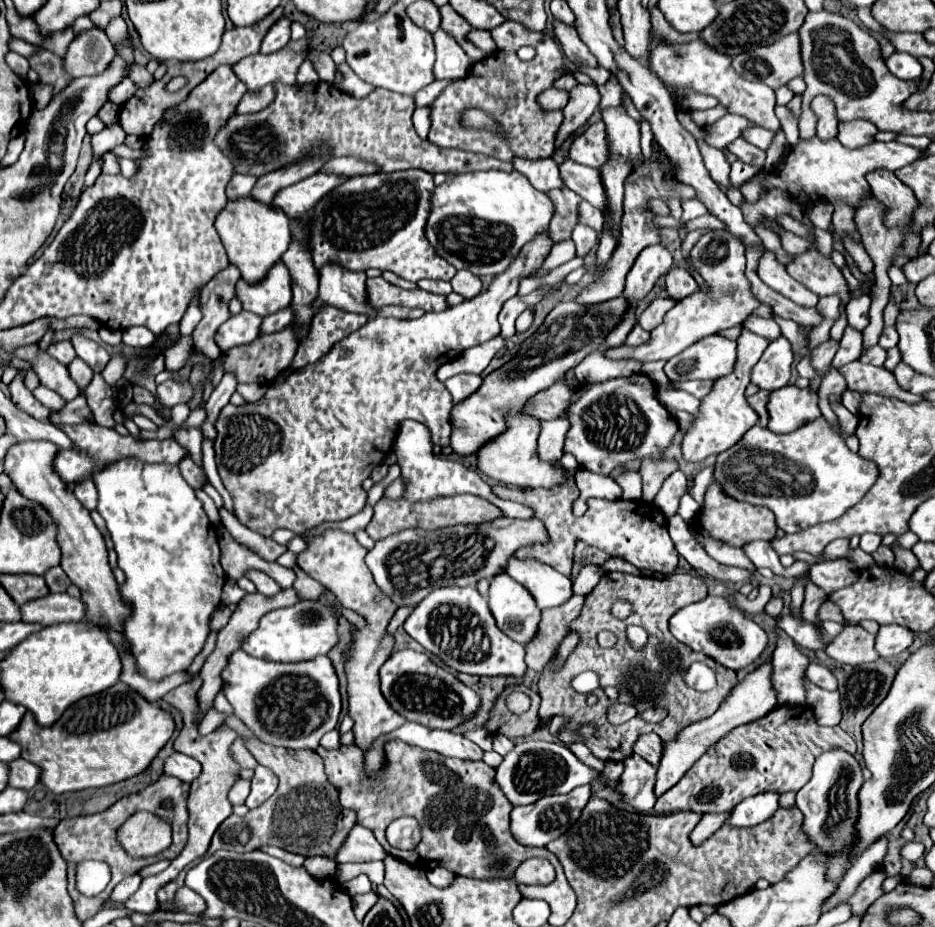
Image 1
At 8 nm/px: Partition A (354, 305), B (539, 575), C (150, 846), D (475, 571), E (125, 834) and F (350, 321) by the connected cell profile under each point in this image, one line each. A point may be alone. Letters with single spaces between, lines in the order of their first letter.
A
B
C E
D
F

